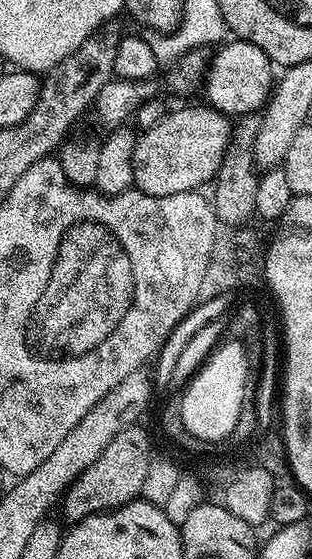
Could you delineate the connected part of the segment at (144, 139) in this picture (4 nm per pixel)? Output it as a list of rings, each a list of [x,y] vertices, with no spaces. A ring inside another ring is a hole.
[[[183,106],[164,113],[153,128],[142,131],[135,139],[133,152],[134,189],[149,196],[177,196],[181,192],[198,191],[210,183],[219,171],[221,160],[231,143],[233,122],[212,106]]]

